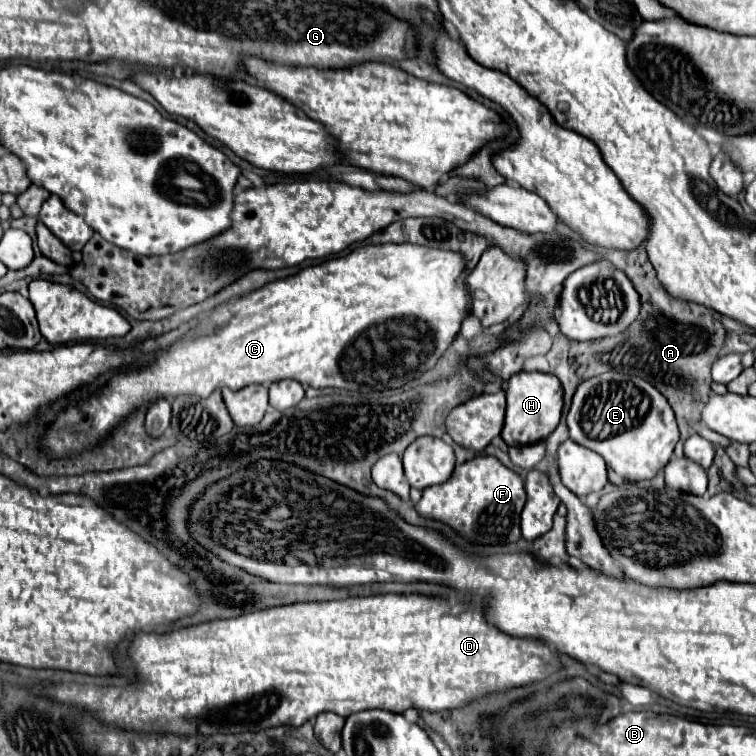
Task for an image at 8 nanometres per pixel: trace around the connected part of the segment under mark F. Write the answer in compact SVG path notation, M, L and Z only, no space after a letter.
M478 455L456 465L450 481L432 485L422 491L422 499L414 505L426 517L452 527L460 537L476 545L506 545L520 539L520 513L526 503L524 481L520 475L504 467L496 457Z

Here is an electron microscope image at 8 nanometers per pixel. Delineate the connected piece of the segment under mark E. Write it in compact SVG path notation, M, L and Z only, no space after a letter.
M608 371L584 381L574 393L572 407L566 421L568 421L572 441L604 457L608 467L608 479L614 485L622 485L624 481L644 481L656 477L656 473L664 469L672 459L674 445L680 439L676 417L668 399L664 399L664 395L656 391L656 387L652 387L648 381L618 371Z

